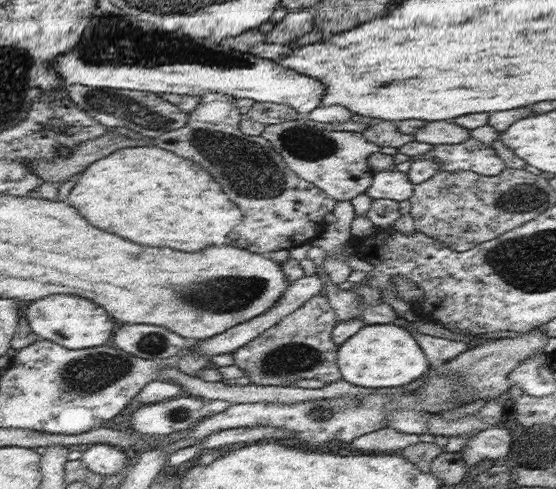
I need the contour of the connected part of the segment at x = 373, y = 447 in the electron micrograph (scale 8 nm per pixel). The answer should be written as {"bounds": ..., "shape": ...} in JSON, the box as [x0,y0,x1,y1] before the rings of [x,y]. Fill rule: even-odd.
{"bounds":[350,426,420,454],"shape":[[[386,426],[357,437],[350,445],[353,451],[366,451],[366,453],[376,454],[404,449],[420,442],[419,439],[420,435],[418,434],[400,432]]]}

